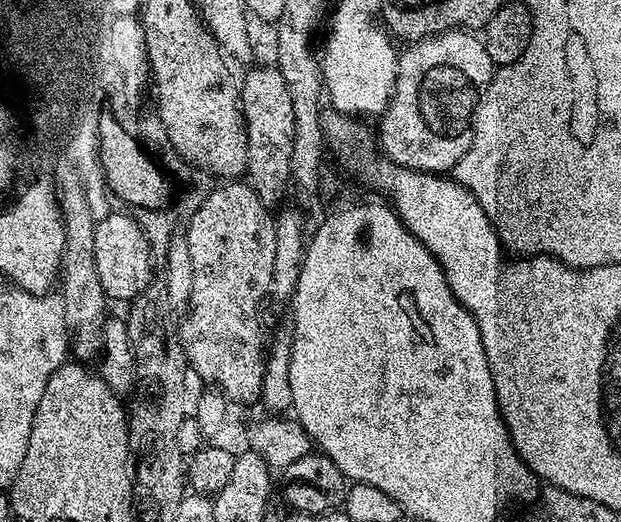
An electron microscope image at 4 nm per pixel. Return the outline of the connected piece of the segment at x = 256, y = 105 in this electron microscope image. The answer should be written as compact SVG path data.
M252 68L239 85L240 103L244 110L244 122L248 126L247 183L254 194L269 206L275 206L290 188L292 151L294 150L294 106L290 90L282 78L280 69Z

